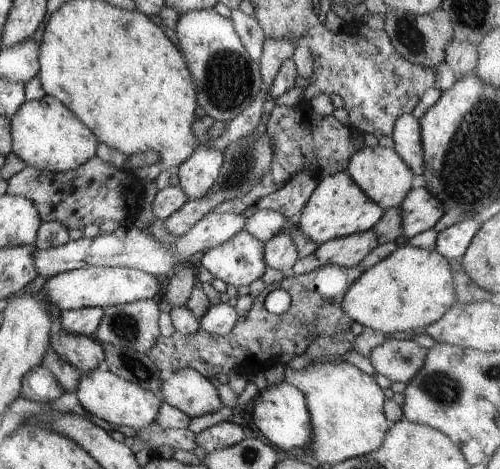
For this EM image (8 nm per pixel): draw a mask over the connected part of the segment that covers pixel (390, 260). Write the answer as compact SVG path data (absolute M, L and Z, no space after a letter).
M398 245L388 258L366 269L348 288L342 300L342 310L354 322L382 334L426 328L438 322L456 304L454 274L448 261L436 250Z

